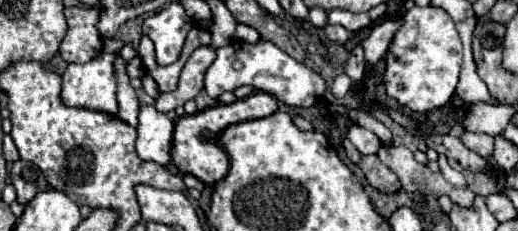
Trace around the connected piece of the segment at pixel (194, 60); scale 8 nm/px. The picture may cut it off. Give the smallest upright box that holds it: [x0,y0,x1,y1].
[156,47,216,113]

